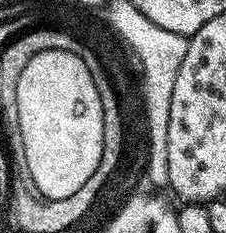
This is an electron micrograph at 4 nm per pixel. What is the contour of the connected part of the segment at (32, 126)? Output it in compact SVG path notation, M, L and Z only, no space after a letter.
M71 49L37 53L17 83L17 110L30 186L46 200L72 196L93 176L103 153L101 97L85 61Z

